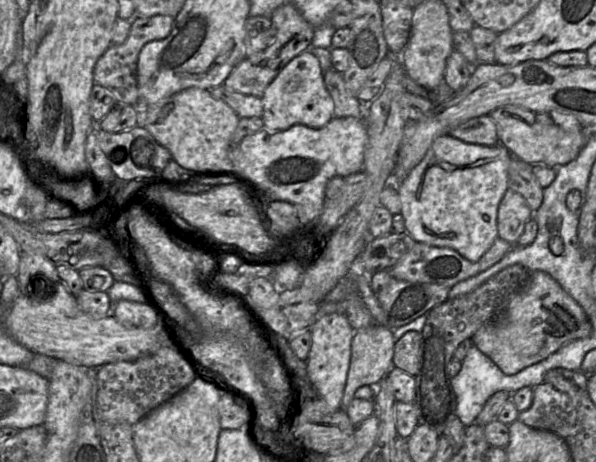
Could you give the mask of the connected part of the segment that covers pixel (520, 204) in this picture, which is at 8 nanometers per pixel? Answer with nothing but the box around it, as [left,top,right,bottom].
[497,189,534,245]

